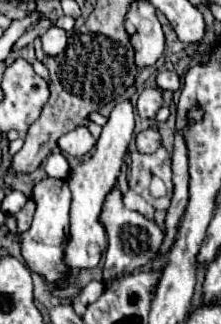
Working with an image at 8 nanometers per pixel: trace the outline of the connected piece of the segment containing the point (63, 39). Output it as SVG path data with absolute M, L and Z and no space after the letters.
M51 26L43 36L41 36L41 42L43 42L43 52L49 54L49 56L55 56L65 51L67 46L68 37L65 30L57 28L57 26Z

